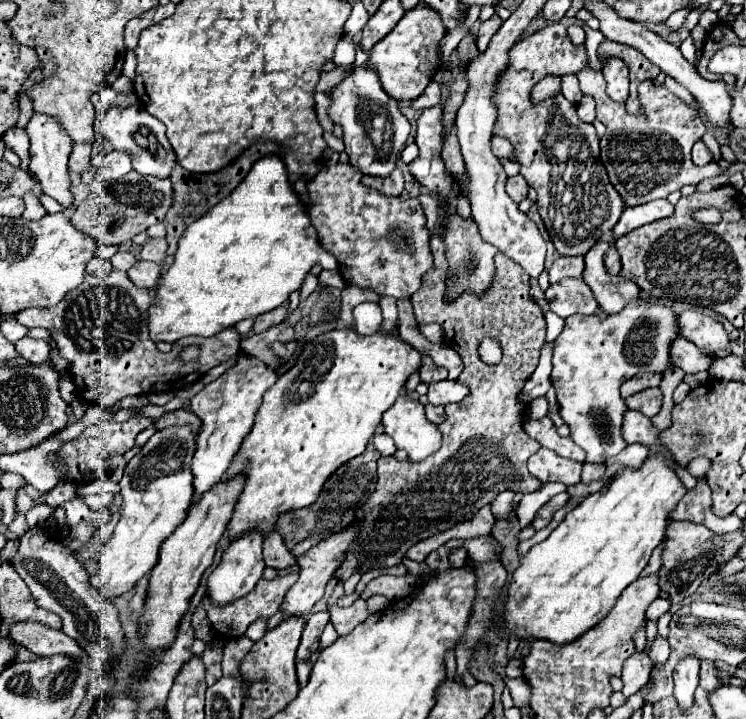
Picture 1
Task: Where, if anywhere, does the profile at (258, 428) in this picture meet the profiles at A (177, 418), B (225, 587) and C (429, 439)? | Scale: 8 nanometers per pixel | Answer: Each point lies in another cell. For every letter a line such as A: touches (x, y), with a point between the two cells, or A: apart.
A: apart
B: touches (247, 534)
C: touches (391, 405)

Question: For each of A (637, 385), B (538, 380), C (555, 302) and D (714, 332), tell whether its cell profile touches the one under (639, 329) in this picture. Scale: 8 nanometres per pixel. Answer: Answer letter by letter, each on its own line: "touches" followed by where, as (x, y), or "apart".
A: touches (623, 383)
B: touches (551, 365)
C: touches (582, 313)
D: touches (679, 325)

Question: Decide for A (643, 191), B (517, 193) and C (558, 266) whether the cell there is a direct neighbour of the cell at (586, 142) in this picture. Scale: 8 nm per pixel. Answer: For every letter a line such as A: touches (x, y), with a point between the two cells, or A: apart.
A: touches (607, 175)
B: touches (524, 179)
C: touches (571, 255)

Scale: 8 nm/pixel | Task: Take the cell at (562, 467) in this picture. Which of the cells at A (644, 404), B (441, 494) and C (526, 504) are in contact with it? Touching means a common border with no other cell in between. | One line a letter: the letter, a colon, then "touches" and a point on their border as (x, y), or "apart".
A: apart
B: touches (528, 468)
C: touches (556, 481)

